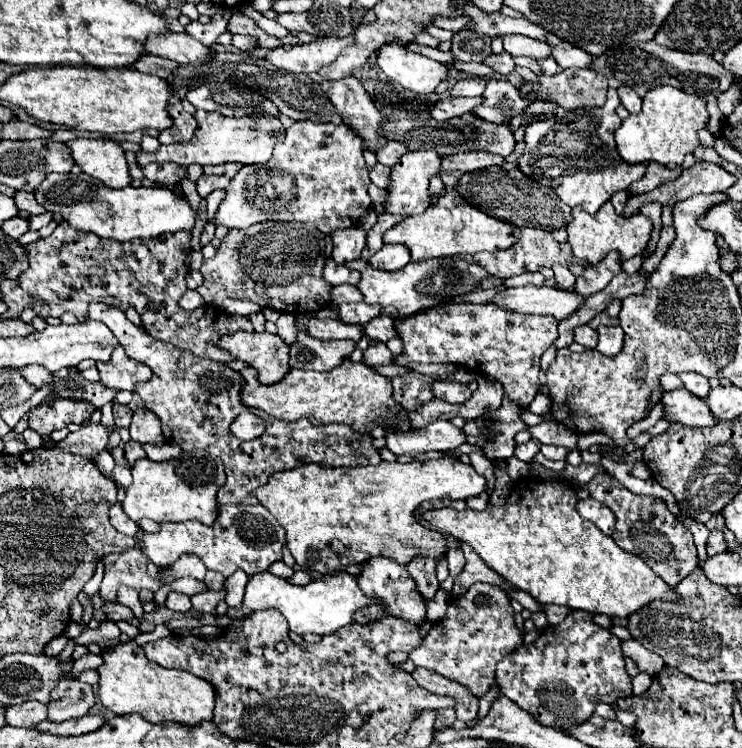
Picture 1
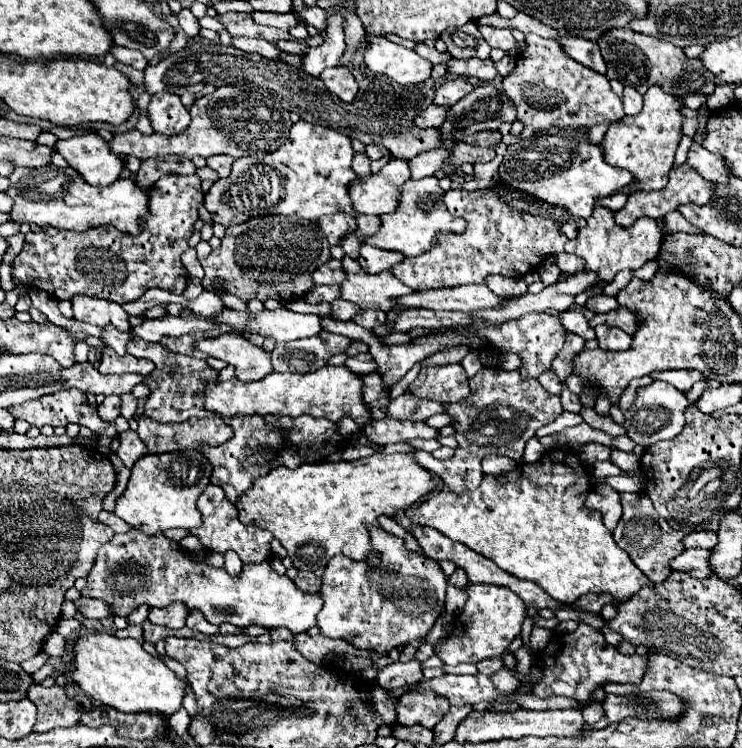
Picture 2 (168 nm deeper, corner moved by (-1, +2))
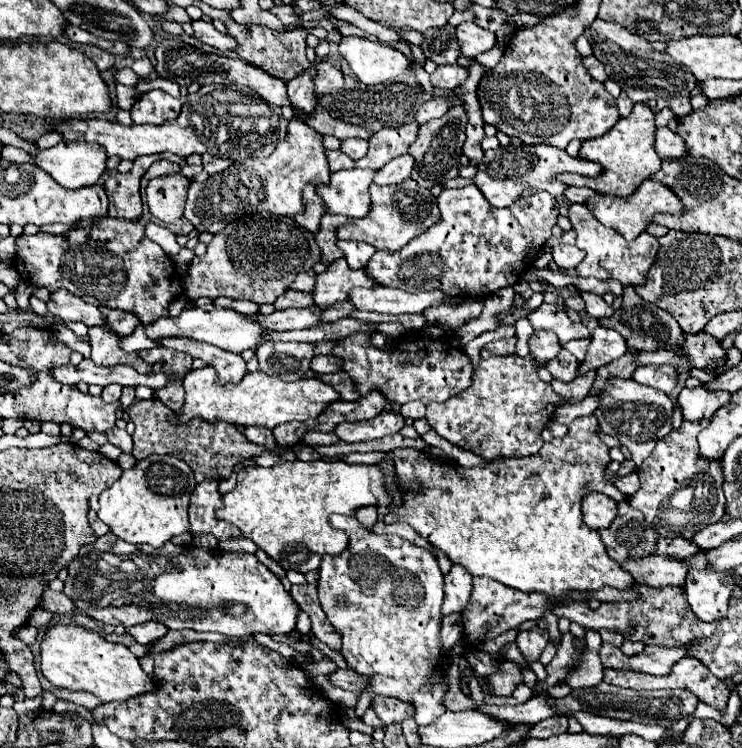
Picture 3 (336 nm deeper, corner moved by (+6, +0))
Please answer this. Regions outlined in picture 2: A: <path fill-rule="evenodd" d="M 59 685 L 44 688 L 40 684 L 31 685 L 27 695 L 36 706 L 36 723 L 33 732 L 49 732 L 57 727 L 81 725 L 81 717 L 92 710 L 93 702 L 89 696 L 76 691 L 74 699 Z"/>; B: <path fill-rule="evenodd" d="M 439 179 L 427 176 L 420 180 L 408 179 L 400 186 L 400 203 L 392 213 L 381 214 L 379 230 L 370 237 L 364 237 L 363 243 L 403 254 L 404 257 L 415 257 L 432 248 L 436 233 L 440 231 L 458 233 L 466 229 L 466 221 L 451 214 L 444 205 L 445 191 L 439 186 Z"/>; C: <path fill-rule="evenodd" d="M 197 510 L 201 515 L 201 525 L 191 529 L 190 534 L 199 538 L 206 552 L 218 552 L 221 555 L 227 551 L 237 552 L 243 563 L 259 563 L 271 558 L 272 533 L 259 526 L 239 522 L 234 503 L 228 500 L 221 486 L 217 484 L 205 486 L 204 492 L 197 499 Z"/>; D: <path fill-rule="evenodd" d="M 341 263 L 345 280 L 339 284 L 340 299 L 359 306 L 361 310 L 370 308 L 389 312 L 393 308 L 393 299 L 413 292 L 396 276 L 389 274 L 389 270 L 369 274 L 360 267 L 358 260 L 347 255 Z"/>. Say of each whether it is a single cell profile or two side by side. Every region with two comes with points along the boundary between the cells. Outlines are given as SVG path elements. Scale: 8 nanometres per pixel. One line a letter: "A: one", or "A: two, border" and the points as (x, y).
A: one
B: one
C: one
D: one

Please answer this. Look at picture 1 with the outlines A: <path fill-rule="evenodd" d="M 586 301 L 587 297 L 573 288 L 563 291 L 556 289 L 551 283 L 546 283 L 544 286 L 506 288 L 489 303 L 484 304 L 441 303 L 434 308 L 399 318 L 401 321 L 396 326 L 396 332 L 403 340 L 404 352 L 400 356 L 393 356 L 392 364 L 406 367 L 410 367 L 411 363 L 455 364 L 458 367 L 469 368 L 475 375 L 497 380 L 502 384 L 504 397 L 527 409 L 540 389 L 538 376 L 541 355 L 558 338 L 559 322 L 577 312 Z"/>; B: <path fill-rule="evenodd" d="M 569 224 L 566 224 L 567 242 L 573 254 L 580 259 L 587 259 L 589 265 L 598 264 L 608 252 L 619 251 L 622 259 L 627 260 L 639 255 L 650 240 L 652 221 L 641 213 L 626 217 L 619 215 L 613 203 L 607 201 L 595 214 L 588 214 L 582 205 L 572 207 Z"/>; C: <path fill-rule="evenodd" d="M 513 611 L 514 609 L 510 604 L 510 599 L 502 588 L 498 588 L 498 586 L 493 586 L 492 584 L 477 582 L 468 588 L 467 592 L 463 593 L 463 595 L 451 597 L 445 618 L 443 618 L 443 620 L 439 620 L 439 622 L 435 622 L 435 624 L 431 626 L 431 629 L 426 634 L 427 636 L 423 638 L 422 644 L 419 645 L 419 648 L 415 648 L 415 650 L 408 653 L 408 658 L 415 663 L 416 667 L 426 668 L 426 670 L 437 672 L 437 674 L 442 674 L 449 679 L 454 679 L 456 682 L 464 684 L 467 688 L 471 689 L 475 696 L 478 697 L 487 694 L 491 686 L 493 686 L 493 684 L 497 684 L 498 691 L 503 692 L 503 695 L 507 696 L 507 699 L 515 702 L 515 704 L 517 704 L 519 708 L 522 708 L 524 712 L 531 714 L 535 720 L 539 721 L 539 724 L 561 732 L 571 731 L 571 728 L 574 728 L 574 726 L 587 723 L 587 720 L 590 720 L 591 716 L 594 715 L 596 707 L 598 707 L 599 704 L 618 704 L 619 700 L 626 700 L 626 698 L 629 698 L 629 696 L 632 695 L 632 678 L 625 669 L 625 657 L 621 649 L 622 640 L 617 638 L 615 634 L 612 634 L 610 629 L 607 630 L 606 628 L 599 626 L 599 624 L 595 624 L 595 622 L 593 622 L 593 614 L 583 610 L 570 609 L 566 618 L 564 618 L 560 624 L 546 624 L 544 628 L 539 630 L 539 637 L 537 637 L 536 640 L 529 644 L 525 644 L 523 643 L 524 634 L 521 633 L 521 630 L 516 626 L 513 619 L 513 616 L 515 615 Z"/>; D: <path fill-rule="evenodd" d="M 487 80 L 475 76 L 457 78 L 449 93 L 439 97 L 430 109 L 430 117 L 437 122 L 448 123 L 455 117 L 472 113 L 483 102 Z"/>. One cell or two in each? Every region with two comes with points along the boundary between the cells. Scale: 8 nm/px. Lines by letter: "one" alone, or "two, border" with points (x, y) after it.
A: two, border (489, 302), (497, 303), (502, 307), (504, 306), (523, 313), (549, 313), (559, 321)
B: one
C: two, border (522, 643), (507, 653), (496, 664), (494, 674), (496, 683)
D: two, border (448, 93), (454, 96), (482, 97)

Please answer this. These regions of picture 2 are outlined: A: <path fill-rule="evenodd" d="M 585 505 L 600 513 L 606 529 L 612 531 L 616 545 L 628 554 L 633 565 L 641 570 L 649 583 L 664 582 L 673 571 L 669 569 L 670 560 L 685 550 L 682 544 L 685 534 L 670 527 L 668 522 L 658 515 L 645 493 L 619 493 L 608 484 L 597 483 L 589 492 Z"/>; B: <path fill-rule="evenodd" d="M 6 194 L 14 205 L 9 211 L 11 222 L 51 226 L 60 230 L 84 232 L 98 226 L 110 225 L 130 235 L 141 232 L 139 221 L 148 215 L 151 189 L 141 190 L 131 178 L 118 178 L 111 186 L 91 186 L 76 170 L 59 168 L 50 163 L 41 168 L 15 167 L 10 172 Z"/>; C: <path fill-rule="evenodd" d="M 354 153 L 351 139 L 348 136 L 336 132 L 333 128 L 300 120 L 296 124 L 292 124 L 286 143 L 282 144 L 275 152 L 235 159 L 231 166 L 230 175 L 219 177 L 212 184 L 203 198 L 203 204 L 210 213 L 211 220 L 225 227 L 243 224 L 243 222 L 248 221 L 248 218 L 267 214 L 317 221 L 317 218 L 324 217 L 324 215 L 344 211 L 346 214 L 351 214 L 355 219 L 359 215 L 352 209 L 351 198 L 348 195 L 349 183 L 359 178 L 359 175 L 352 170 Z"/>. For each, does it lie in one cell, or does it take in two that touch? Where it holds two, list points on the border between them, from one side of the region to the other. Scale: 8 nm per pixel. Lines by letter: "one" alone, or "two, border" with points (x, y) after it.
A: two, border (621, 493), (620, 504), (622, 512), (614, 531)
B: one
C: one

